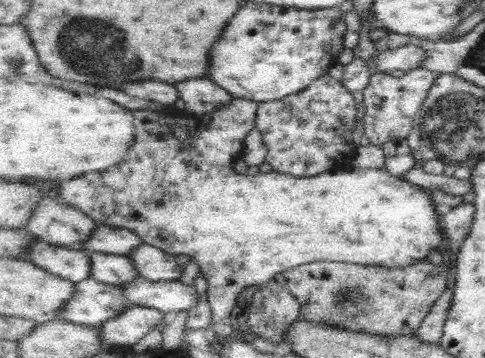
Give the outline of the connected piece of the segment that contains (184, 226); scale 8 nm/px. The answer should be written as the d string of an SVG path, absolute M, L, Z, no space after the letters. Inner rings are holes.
M233 97L231 102L226 105L221 105L219 108L215 109L211 112L207 118L201 118L199 116L194 116L193 114L188 114L184 110L176 109L173 113L171 110L171 114L169 111L163 109L162 111L155 112L154 110L135 110L133 112L133 116L137 116L137 126L136 126L136 143L130 148L128 152L127 159L123 159L119 164L115 164L115 166L100 170L100 171L91 171L90 173L85 173L85 176L80 176L75 179L71 179L68 181L61 182L59 186L60 196L71 206L81 210L83 213L92 217L93 220L96 220L96 223L101 224L111 224L112 226L118 226L119 228L128 228L133 232L136 232L142 239L145 244L151 244L156 246L157 248L164 249L165 252L169 252L172 254L185 254L188 256L190 260L194 260L198 266L200 272L203 272L204 280L208 283L207 289L207 300L210 304L210 308L212 311L212 316L215 324L226 322L229 318L229 314L231 314L231 310L235 308L235 304L237 304L237 298L239 298L239 292L241 290L256 290L259 287L265 286L267 284L273 283L276 276L282 272L288 271L291 268L300 267L302 264L316 263L318 260L335 260L338 263L357 263L357 264L377 264L380 267L389 267L389 268L405 268L411 266L416 260L425 259L425 256L429 256L431 254L431 250L436 250L440 252L445 247L447 247L447 236L444 232L444 227L442 224L442 217L437 214L437 204L435 200L433 200L433 196L431 196L430 189L422 188L421 186L417 186L416 184L411 184L411 182L393 175L391 172L385 169L362 169L357 166L352 166L349 169L341 169L341 170L333 170L321 173L320 175L314 177L298 177L293 175L288 175L279 171L271 170L269 173L258 173L259 176L245 176L245 174L237 174L235 170L233 170L233 164L237 162L238 156L242 154L244 150L244 144L247 138L247 135L255 129L255 120L257 120L257 108L259 108L259 104L254 100L245 100L242 98Z

